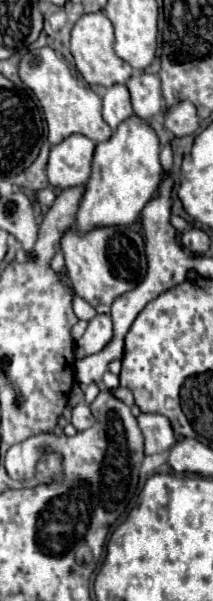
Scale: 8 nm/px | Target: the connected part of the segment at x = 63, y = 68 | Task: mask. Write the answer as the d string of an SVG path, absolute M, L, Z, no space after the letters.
M50 46L32 50L20 60L20 80L36 94L36 98L42 104L44 118L48 122L48 142L52 146L60 144L72 134L84 134L94 142L106 142L112 136L112 130L102 120L100 96L88 90L88 86L84 86L70 72L66 62L60 60Z

